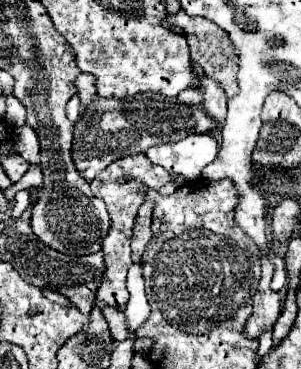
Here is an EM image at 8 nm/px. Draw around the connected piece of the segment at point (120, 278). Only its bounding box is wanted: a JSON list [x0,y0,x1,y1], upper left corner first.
[92,154,172,308]

